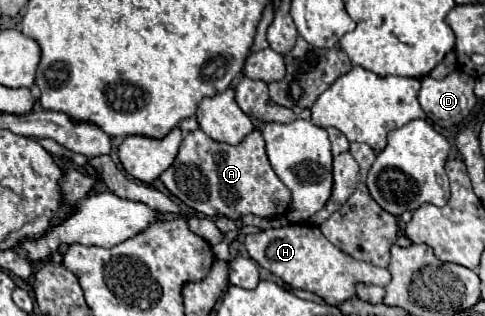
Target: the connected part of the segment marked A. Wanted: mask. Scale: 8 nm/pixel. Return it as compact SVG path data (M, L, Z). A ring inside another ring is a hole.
M258 127L252 133L248 133L242 139L242 143L238 143L238 145L218 143L218 141L210 139L202 129L190 131L182 139L182 145L180 145L180 151L178 151L174 163L160 175L160 181L182 203L196 209L198 213L204 213L206 217L224 215L230 219L240 219L248 213L260 215L260 217L276 217L276 215L284 215L288 211L288 205L290 205L290 191L272 171L270 161L266 157L266 149L264 149L264 137L262 137L262 131Z

